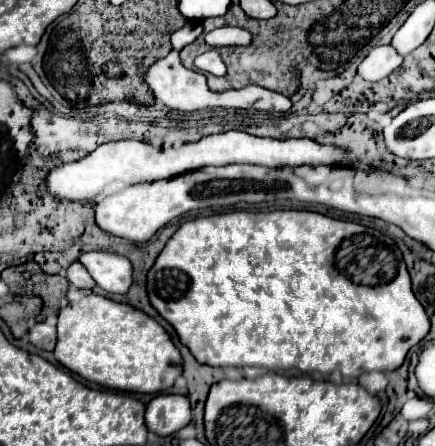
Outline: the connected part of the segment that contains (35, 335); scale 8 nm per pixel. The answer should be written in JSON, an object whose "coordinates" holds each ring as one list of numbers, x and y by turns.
{"coordinates":[[45,322,41,324,33,324,27,332,29,342,41,350,53,350,55,342,57,342,57,330]]}

